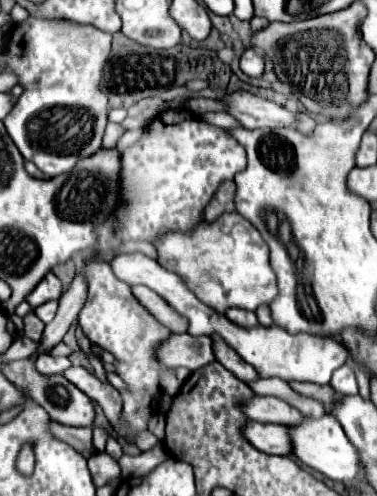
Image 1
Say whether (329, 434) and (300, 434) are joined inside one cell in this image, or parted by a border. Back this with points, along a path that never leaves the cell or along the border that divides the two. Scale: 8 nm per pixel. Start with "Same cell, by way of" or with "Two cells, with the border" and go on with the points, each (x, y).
Same cell, by way of (315, 431)

